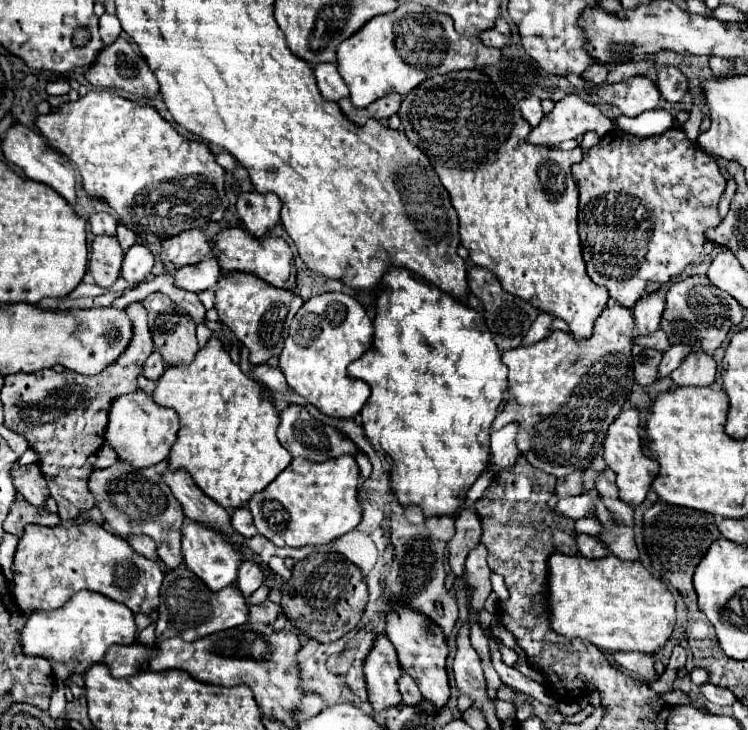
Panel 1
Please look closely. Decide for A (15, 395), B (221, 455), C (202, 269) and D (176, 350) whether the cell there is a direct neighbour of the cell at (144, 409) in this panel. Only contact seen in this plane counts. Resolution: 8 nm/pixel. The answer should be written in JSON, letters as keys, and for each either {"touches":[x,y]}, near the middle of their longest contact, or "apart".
{"A":{"touches":[109,410]},"B":{"touches":[178,421]},"C":"apart","D":"apart"}

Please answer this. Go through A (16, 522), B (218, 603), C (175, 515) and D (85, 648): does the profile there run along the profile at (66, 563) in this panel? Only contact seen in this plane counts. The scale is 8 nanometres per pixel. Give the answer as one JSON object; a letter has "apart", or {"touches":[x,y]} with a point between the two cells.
{"A":{"touches":[39,525]},"B":{"touches":[159,590]},"C":{"touches":[113,533]},"D":{"touches":[86,590]}}

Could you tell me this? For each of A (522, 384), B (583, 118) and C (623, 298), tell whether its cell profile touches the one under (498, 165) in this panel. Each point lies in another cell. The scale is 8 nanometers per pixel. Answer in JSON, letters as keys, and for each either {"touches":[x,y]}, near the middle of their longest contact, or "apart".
{"A":{"touches":[592,329]},"B":{"touches":[534,144]},"C":{"touches":[578,230]}}

